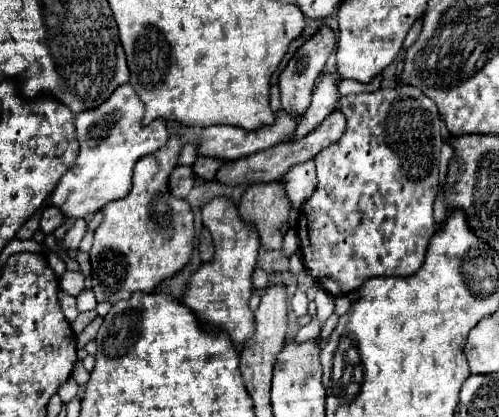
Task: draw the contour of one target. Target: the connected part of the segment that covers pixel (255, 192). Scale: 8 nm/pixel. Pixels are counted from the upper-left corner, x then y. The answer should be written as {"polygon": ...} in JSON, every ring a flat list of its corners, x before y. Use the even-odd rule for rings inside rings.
{"polygon":[[284,182,250,184,238,204,240,216,258,228,264,248,280,250,288,232,288,216,292,202,286,196]]}

